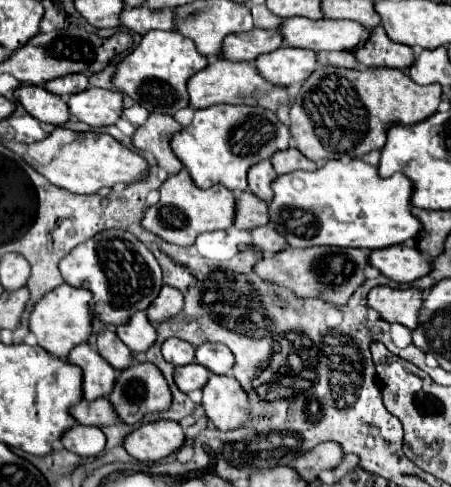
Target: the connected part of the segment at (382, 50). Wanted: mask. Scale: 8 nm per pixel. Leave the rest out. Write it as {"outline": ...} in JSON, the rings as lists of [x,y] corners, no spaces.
{"outline":[[[379,26],[371,30],[371,40],[359,50],[355,50],[359,64],[367,68],[397,68],[405,70],[415,62],[415,52],[403,44],[389,40],[385,30]]]}

